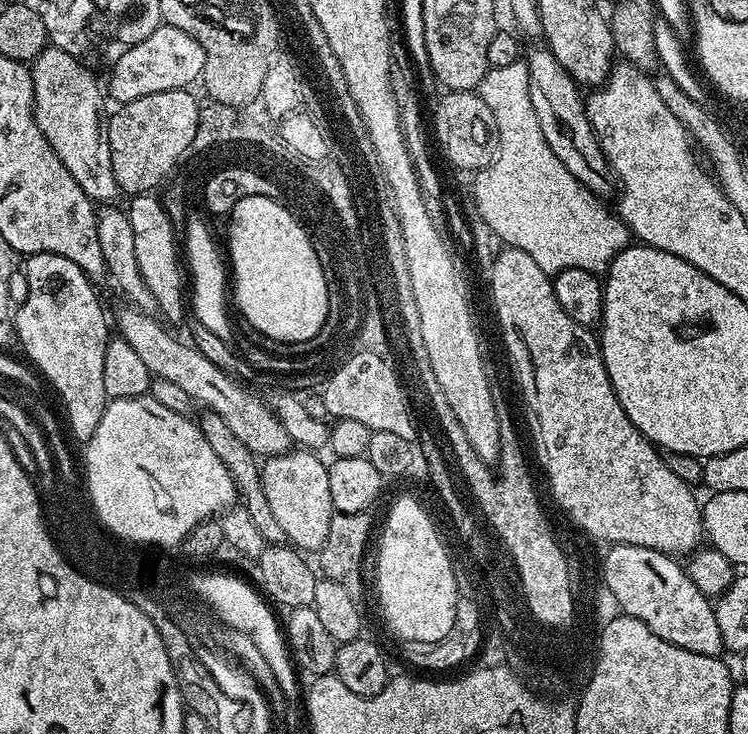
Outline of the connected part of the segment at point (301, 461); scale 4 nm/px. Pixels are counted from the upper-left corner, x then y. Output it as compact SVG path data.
M289 450L281 456L267 457L259 469L262 489L266 492L274 521L282 526L285 541L304 554L319 553L326 542L326 534L330 534L330 522L334 515L328 464L316 456L319 455L312 450Z

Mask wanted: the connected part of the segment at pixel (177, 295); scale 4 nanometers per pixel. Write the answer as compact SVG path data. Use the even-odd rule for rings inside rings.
M136 194L126 205L128 221L134 229L134 251L138 257L138 270L142 270L142 278L146 280L146 286L154 296L156 312L169 325L180 324L184 320L184 312L186 316L186 276L182 271L181 253L180 256L176 253L178 233L174 230L163 203L154 197L152 194Z

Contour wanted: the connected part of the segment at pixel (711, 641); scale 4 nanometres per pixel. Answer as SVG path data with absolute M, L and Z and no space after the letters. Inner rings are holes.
M614 544L607 551L602 561L602 571L607 575L603 587L616 599L620 607L617 609L623 615L646 622L658 638L682 650L707 656L720 656L725 651L713 601L694 586L687 571L681 565L679 568L673 557L646 546L629 544Z

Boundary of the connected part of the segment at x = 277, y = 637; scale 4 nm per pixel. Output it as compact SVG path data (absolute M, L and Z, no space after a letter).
M208 570L208 580L194 582L190 588L193 593L197 592L205 600L203 603L216 616L217 614L220 615L217 617L223 623L243 632L248 632L250 638L254 638L254 642L258 645L258 650L262 650L263 656L266 657L266 662L271 667L274 678L278 681L278 686L282 686L284 697L290 702L296 702L299 696L301 699L302 684L300 688L299 680L301 677L298 675L298 669L292 659L292 654L288 651L288 641L281 621L279 619L276 621L275 614L271 612L273 609L270 607L269 601L253 585L252 589L246 581L239 580L236 576L227 576L226 573L218 572L218 570Z

